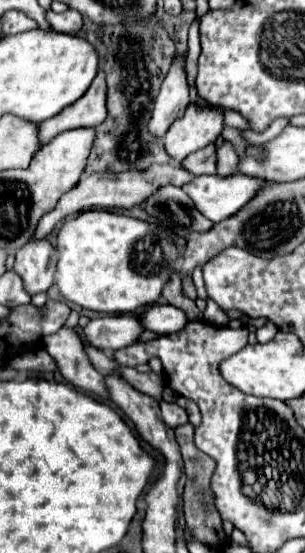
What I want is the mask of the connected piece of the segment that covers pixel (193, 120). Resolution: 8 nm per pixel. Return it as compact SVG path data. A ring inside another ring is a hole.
M189 104L185 114L177 118L165 134L165 150L169 158L181 164L189 154L215 142L223 130L223 114L215 108Z

